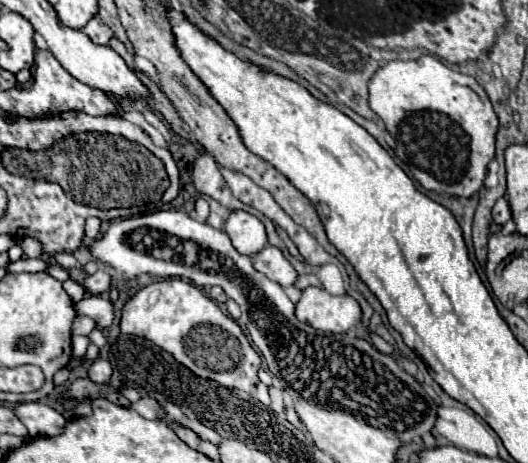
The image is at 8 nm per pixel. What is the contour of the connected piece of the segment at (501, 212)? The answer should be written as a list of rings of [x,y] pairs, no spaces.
[[[500,198],[500,200],[494,204],[494,208],[492,208],[492,220],[502,226],[502,224],[506,224],[510,218],[512,218],[512,216],[510,216],[510,206],[508,206],[506,198]]]

